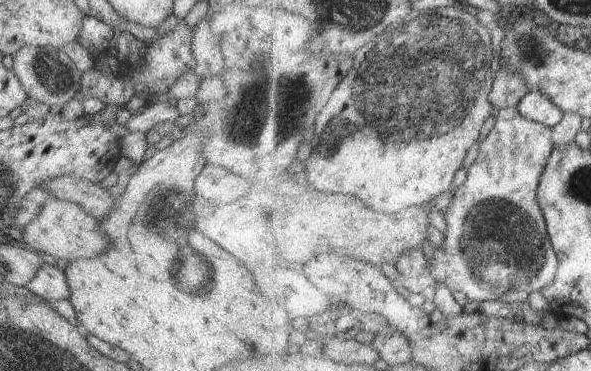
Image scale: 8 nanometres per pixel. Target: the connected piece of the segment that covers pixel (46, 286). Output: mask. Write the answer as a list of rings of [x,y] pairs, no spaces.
[[[41,264],[35,275],[24,286],[45,302],[67,299],[69,295],[63,270],[49,264]]]

